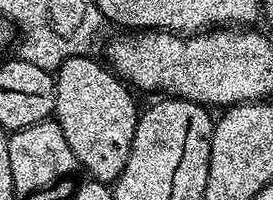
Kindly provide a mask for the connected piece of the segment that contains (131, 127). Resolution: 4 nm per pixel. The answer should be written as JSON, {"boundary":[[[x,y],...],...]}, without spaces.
{"boundary":[[[84,55],[70,57],[59,65],[54,74],[53,117],[59,122],[61,131],[65,131],[65,140],[69,147],[73,147],[73,155],[79,161],[82,172],[87,172],[88,178],[114,183],[129,159],[141,109],[131,98],[132,90],[100,61]]]}

